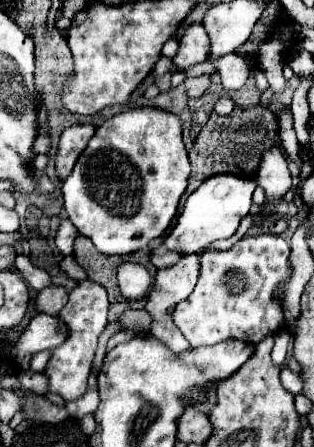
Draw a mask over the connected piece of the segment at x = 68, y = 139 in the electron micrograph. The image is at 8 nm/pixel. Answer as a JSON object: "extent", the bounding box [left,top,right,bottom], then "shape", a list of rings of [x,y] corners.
{"extent":[56,125,96,179],"shape":[[[72,125],[62,133],[58,155],[56,155],[56,175],[58,175],[58,179],[66,179],[70,175],[76,159],[86,149],[94,131],[96,131],[96,125]]]}

